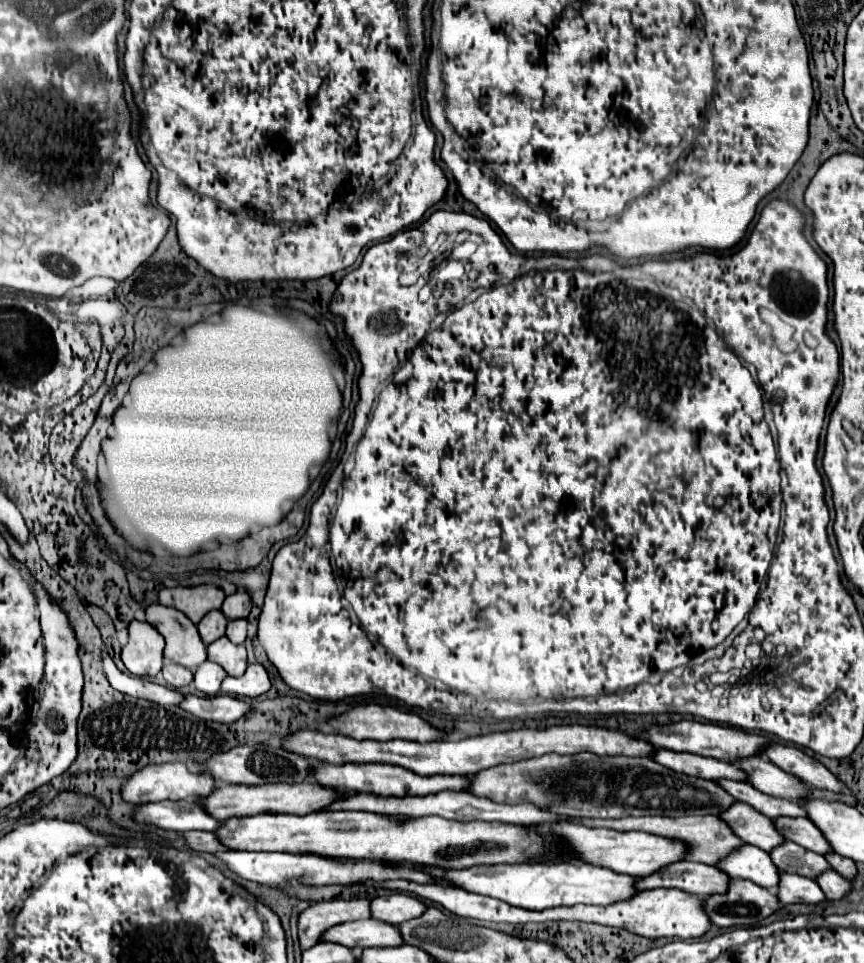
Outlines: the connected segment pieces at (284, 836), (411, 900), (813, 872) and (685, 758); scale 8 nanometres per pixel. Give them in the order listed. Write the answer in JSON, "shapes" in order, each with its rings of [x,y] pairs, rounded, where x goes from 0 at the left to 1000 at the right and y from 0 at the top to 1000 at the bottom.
{"shapes":[[[[377,842],[377,844],[356,844],[356,846],[333,846],[333,844],[301,844],[292,848],[266,848],[255,855],[248,863],[250,871],[271,884],[324,884],[324,886],[366,886],[375,890],[400,890],[400,892],[428,892],[438,896],[486,896],[486,898],[507,898],[512,902],[537,902],[549,898],[574,898],[574,896],[609,896],[623,888],[630,888],[627,869],[618,867],[604,857],[586,855],[560,855],[560,853],[519,853],[512,848],[479,848],[468,855],[451,853],[440,844],[421,842]]],[[[454,927],[454,929],[435,931],[428,936],[431,952],[451,961],[463,961],[465,956],[475,956],[488,950],[491,944],[493,940],[488,936],[468,927]]],[[[907,873],[905,877],[896,880],[891,884],[891,892],[896,898],[900,898],[903,904],[921,907],[921,909],[938,911],[938,913],[951,907],[951,902],[961,900],[951,888],[935,884],[926,877],[919,877],[917,873]]],[[[759,778],[755,782],[755,788],[773,799],[780,799],[782,803],[792,803],[792,805],[801,805],[801,807],[847,809],[847,811],[863,809],[863,805],[847,792],[826,790],[822,786],[808,786],[801,782],[780,782],[775,778]]]]}

